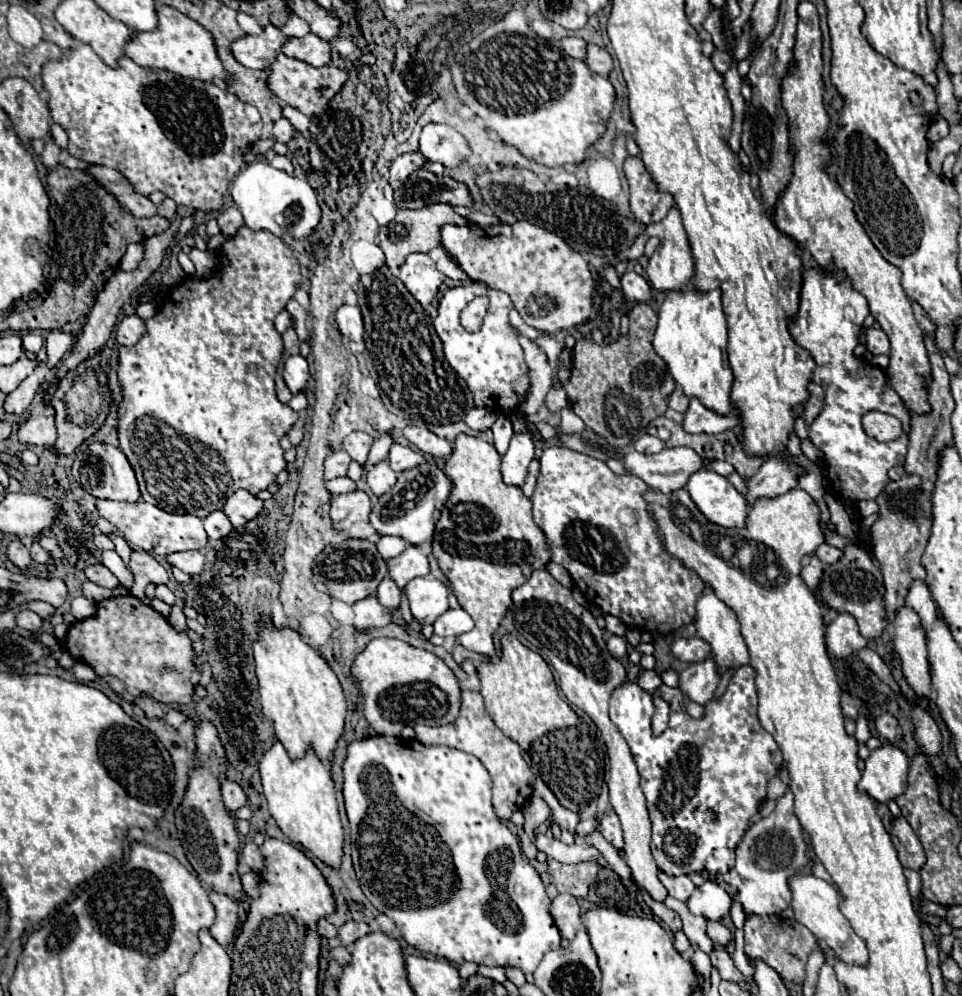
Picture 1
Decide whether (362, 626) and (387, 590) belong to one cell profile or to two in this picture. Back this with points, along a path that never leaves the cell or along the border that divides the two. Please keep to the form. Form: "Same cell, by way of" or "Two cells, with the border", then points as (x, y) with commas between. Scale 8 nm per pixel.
Two cells, with the border (376, 595), (377, 600), (380, 601), (380, 603), (385, 608), (388, 608), (390, 611), (392, 611)

